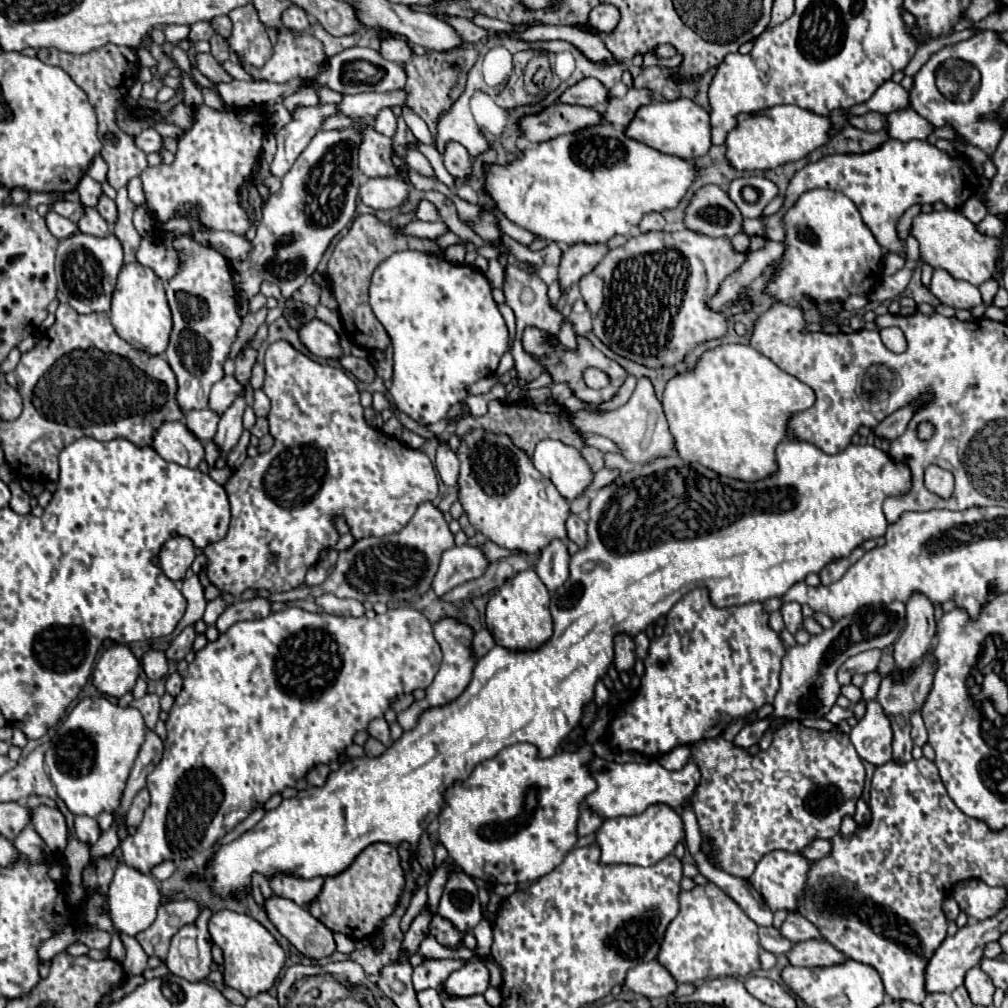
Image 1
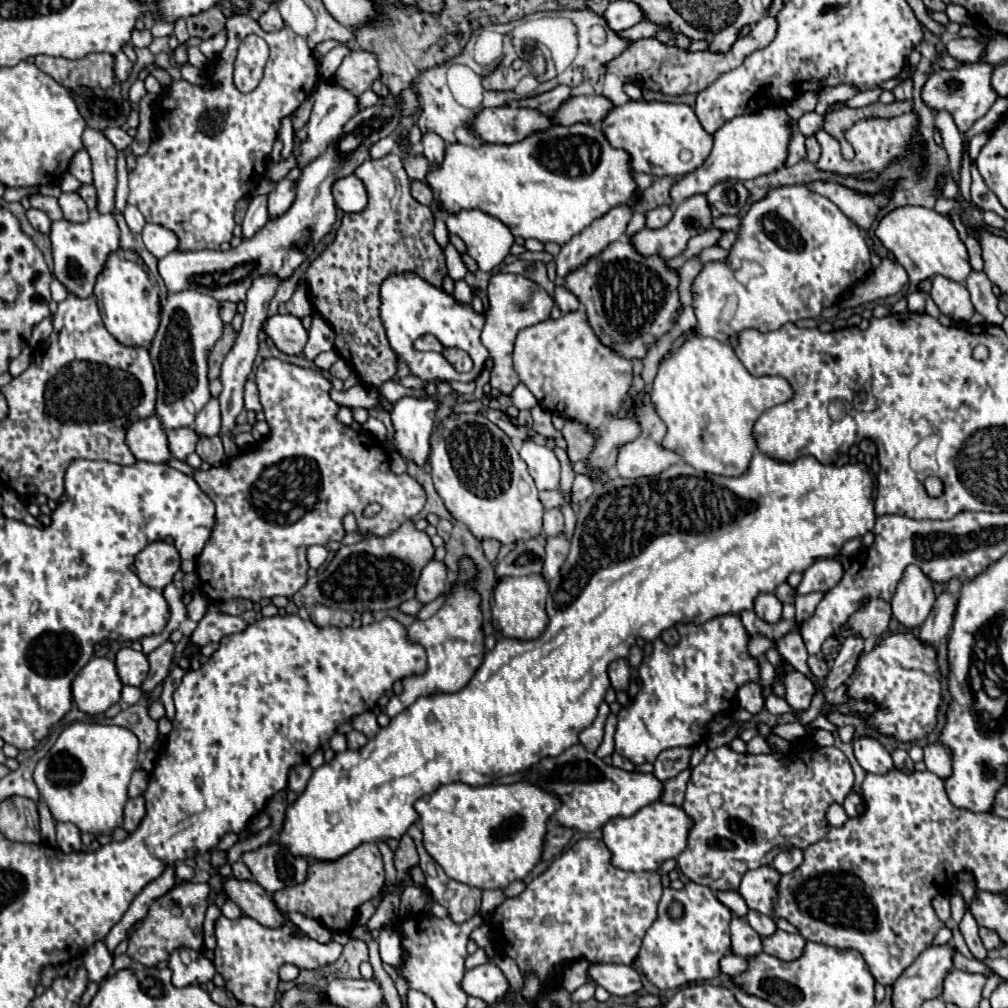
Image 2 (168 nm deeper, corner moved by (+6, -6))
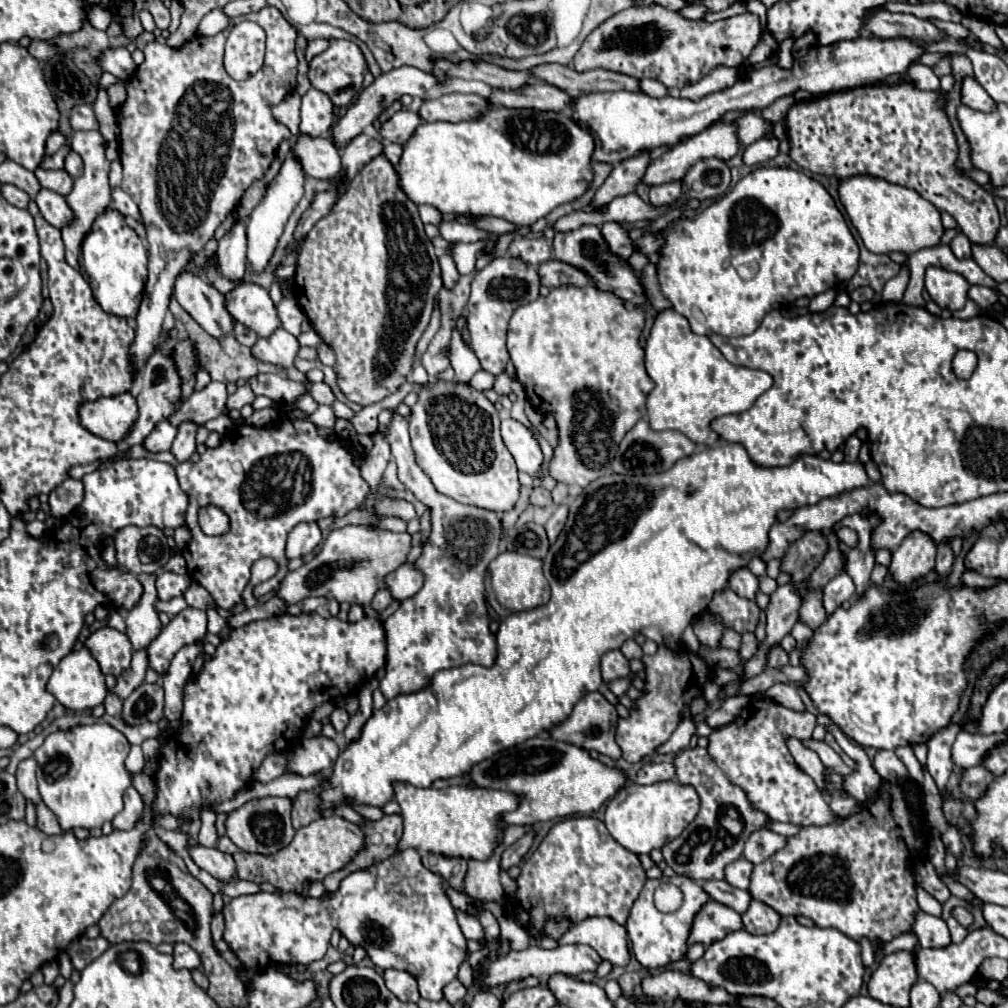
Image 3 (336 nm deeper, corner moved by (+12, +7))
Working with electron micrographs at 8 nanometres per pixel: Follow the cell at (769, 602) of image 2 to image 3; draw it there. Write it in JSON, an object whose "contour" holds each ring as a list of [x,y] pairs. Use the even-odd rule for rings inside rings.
{"contour":[[[740,567],[736,571],[732,571],[730,579],[728,579],[728,587],[738,593],[740,597],[746,599],[754,599],[756,591],[758,591],[758,579],[750,573],[748,567]]]}

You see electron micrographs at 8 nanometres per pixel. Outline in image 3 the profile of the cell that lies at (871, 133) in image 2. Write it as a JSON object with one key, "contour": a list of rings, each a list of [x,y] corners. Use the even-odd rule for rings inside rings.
{"contour":[[[900,81],[896,85],[866,85],[846,91],[830,91],[824,97],[810,97],[798,101],[786,113],[786,133],[790,139],[790,159],[800,167],[838,179],[848,179],[854,175],[882,177],[890,183],[914,189],[926,201],[930,201],[938,211],[950,213],[962,233],[974,243],[994,245],[994,237],[1000,229],[998,211],[992,193],[978,185],[966,171],[956,167],[958,143],[952,131],[952,123],[946,113],[946,103],[938,91],[922,91],[912,81]]]}

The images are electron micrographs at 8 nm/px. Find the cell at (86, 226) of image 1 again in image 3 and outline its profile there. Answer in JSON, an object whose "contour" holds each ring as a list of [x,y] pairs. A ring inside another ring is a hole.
{"contour":[[[36,169],[36,179],[40,181],[42,187],[46,189],[52,189],[60,195],[66,195],[70,193],[70,185],[72,185],[72,177],[64,171],[64,169],[58,169],[58,171],[46,171],[46,169]]]}

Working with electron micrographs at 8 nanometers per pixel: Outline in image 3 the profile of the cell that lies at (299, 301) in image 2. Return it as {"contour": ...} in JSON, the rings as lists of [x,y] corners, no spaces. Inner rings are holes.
{"contour":[[[280,303],[278,305],[278,317],[282,321],[282,327],[290,327],[290,333],[300,333],[300,323],[304,321],[304,313],[298,307],[298,303]]]}

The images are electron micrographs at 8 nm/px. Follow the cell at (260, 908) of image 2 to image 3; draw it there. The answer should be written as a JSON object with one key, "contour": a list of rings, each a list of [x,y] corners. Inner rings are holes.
{"contour":[[[190,845],[188,849],[188,855],[192,857],[192,861],[208,871],[212,877],[216,877],[218,881],[224,881],[224,883],[230,883],[230,881],[236,881],[234,877],[234,859],[232,855],[228,853],[222,853],[218,849],[208,849],[204,845]]]}

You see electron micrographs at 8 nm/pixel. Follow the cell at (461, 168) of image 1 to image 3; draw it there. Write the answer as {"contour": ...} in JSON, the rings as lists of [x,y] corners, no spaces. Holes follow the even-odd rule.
{"contour":[[[396,111],[388,121],[384,121],[378,127],[378,135],[382,143],[406,143],[410,139],[410,133],[420,125],[420,117],[414,111]]]}

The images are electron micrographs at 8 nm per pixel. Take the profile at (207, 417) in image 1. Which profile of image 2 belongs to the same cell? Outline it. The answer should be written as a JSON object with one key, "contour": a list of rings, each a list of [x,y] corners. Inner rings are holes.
{"contour":[[[176,428],[176,430],[168,430],[168,440],[172,446],[172,456],[178,460],[186,460],[188,454],[194,452],[196,442],[198,442],[198,434],[194,428]]]}

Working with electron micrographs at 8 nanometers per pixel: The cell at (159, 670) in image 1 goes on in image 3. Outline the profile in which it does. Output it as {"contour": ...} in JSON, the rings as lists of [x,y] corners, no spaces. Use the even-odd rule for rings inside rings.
{"contour":[[[102,627],[84,641],[84,645],[90,649],[92,657],[98,661],[100,671],[112,673],[118,677],[124,669],[130,667],[130,657],[132,657],[132,645],[128,637],[116,629]]]}

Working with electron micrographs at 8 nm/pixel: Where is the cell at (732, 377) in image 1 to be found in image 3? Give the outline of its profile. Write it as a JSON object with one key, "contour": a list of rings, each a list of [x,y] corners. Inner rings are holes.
{"contour":[[[664,309],[654,317],[644,351],[646,371],[654,381],[654,389],[646,401],[650,427],[654,431],[680,431],[696,445],[712,445],[720,441],[710,429],[710,421],[726,413],[742,413],[750,409],[756,397],[772,385],[772,377],[766,371],[732,365],[708,337],[692,333],[686,317],[678,315],[674,309]]]}

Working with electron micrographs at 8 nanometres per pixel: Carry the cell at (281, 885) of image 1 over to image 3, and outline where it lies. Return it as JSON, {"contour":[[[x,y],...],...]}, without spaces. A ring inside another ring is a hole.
{"contour":[[[262,797],[244,803],[240,809],[228,813],[226,817],[226,835],[248,853],[262,853],[270,855],[278,849],[286,847],[294,837],[294,827],[290,823],[290,809],[294,799],[290,797]]]}

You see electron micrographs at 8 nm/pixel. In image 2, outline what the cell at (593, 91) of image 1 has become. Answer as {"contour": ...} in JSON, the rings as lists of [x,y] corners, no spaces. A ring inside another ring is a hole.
{"contour":[[[556,86],[554,90],[550,92],[544,92],[540,96],[532,96],[532,98],[526,98],[526,100],[520,100],[520,106],[526,106],[526,108],[536,108],[544,114],[554,114],[568,98],[572,98],[570,94],[570,88],[568,86]]]}

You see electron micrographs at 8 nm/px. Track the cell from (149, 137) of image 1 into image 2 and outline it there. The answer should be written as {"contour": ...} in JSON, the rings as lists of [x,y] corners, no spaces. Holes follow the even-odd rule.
{"contour":[[[112,128],[112,130],[104,130],[104,136],[116,146],[116,150],[126,150],[132,142],[134,142],[134,138],[126,132],[126,130],[122,130],[122,128]]]}

